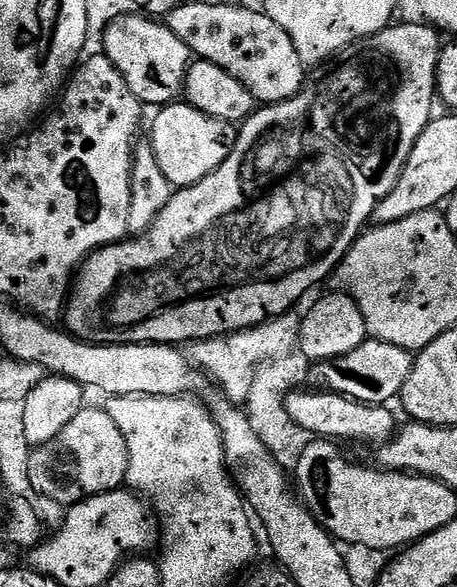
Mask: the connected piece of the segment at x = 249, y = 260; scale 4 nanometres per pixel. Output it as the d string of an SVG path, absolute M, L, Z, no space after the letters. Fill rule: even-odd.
M422 22L419 23L403 23L400 27L399 25L392 25L389 27L389 35L386 35L385 33L385 39L383 39L385 43L375 43L375 45L371 43L371 45L369 45L369 40L365 39L365 47L362 47L358 42L348 47L345 53L322 64L318 69L312 70L309 78L313 80L313 87L311 87L311 91L307 93L307 97L311 97L313 101L311 101L311 105L309 105L307 109L301 107L301 105L303 105L303 99L301 99L301 101L292 101L290 99L289 101L281 101L280 103L260 106L249 118L244 119L241 126L238 128L235 137L235 145L231 148L227 160L225 160L225 162L213 173L209 173L209 177L205 177L199 183L194 183L192 187L184 187L176 190L174 194L172 194L169 203L157 213L157 217L153 223L149 225L149 229L144 235L128 237L124 239L122 243L111 243L107 247L102 247L99 251L92 253L92 255L83 262L82 267L75 272L70 292L61 312L61 319L64 319L64 321L67 322L67 324L65 324L66 330L74 335L76 339L81 339L85 343L102 343L104 345L113 343L166 343L168 345L184 345L183 343L185 343L185 345L192 345L200 340L213 339L223 335L231 335L237 331L249 330L253 327L261 326L270 320L277 319L279 316L288 314L288 312L296 306L296 303L301 300L301 297L304 296L304 292L306 292L310 286L322 284L324 280L330 276L331 272L338 267L340 261L347 256L348 251L351 250L356 239L359 238L361 232L368 226L369 220L374 216L375 206L391 192L393 185L397 185L397 181L405 169L405 161L409 157L409 153L413 149L417 137L421 137L421 133L426 129L428 123L430 123L433 118L431 106L436 106L437 103L435 66L439 60L439 52L441 50L441 35L436 28L430 25L424 25Z

